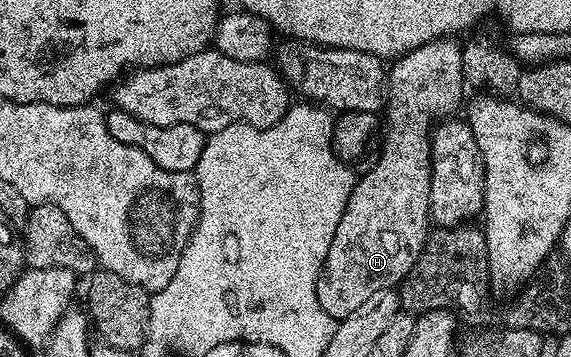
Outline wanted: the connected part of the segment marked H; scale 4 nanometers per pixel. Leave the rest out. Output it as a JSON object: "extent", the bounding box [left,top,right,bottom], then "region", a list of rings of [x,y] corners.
{"extent":[317,38,466,322],"region":[[[442,38],[440,40],[432,40],[418,48],[412,48],[406,52],[404,56],[398,56],[392,61],[391,67],[387,72],[387,103],[383,109],[383,147],[379,162],[375,162],[375,166],[369,172],[364,173],[354,183],[353,193],[347,202],[347,210],[343,210],[343,218],[339,218],[339,226],[335,226],[335,234],[331,238],[331,250],[327,250],[327,258],[325,265],[321,267],[321,276],[317,280],[317,297],[319,298],[319,306],[323,306],[323,310],[328,316],[332,316],[334,321],[340,322],[345,317],[351,315],[354,306],[372,300],[377,292],[384,288],[396,289],[402,283],[411,270],[411,266],[415,266],[415,262],[419,258],[419,254],[425,249],[425,241],[429,239],[431,229],[431,221],[429,215],[429,195],[431,194],[431,166],[429,160],[429,141],[431,133],[435,125],[454,115],[453,112],[461,104],[461,95],[465,92],[465,76],[466,69],[463,66],[463,49],[456,44],[456,39]]]}

